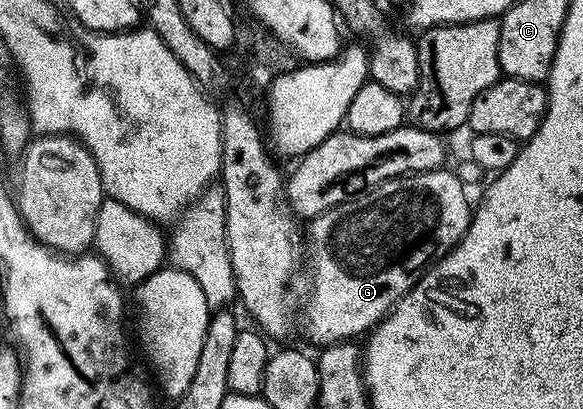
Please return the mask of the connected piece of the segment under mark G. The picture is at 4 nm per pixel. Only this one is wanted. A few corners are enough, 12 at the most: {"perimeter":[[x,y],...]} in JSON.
{"perimeter":[[451,168],[306,225],[304,333],[383,321],[472,221]]}

